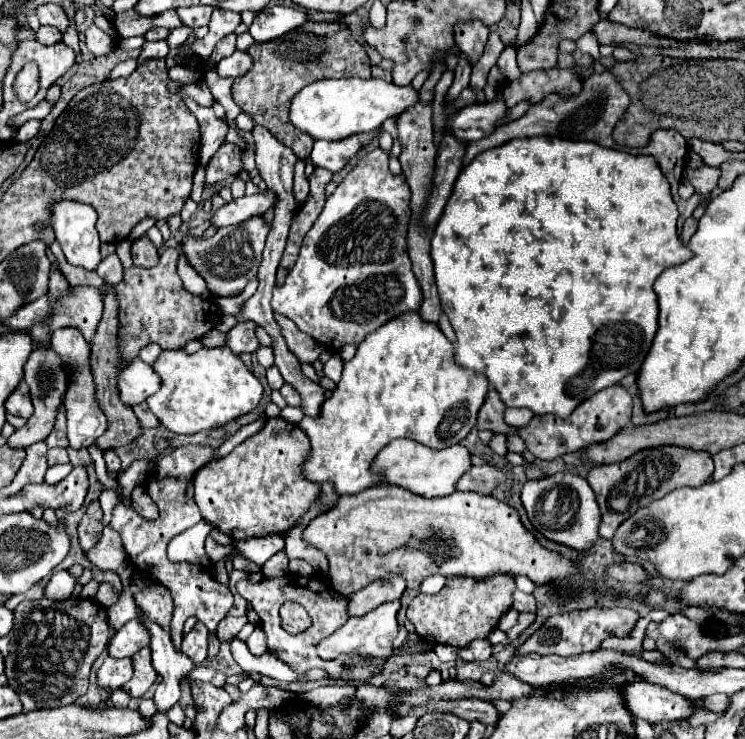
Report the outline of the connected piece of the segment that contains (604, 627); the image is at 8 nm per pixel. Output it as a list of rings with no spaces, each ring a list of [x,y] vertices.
[[[593,607],[593,609],[585,609],[585,611],[569,611],[569,613],[561,613],[561,615],[553,615],[549,617],[543,627],[539,631],[535,631],[519,649],[517,655],[527,655],[527,653],[537,653],[537,655],[577,655],[577,653],[585,653],[585,651],[593,651],[601,645],[603,639],[617,635],[617,637],[627,637],[635,623],[641,617],[627,607]]]

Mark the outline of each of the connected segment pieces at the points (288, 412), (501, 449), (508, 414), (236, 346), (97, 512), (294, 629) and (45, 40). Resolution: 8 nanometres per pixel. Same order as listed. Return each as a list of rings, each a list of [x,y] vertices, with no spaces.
[[[287,405],[285,409],[281,409],[281,415],[279,415],[279,417],[283,417],[285,421],[297,425],[297,423],[303,419],[303,415],[305,415],[305,413],[303,413],[301,407],[289,407],[289,405]]]
[[[496,434],[488,443],[489,447],[500,456],[505,456],[508,453],[507,436],[503,434]]]
[[[507,409],[505,411],[505,421],[515,427],[525,427],[533,419],[533,413],[529,409]]]
[[[237,323],[231,331],[227,331],[225,345],[233,353],[255,353],[259,347],[259,341],[255,337],[255,325],[253,323]]]
[[[93,501],[79,523],[79,541],[85,553],[89,553],[97,545],[97,541],[101,539],[101,531],[103,531],[103,511],[99,507],[99,501]]]
[[[283,603],[281,609],[281,625],[289,631],[289,633],[299,633],[305,631],[311,621],[309,621],[309,613],[305,613],[305,609],[301,609],[297,603]]]
[[[40,26],[35,39],[43,45],[53,45],[62,40],[62,33],[53,26]]]

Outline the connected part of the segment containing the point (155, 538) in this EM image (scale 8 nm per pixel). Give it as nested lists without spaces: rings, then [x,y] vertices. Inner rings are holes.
[[[199,443],[199,445],[175,447],[171,451],[171,455],[155,457],[157,471],[147,477],[145,487],[147,487],[147,493],[151,495],[151,499],[159,507],[157,519],[145,521],[144,518],[140,518],[137,512],[122,502],[119,502],[112,511],[111,527],[115,531],[119,531],[119,535],[123,539],[123,547],[125,547],[129,559],[133,561],[133,565],[137,569],[147,571],[147,575],[151,575],[153,579],[163,583],[171,591],[171,595],[175,595],[173,597],[175,611],[173,611],[173,619],[171,619],[171,639],[179,651],[183,638],[183,623],[187,617],[195,615],[199,621],[203,621],[207,625],[207,629],[215,637],[219,621],[233,607],[231,591],[227,587],[219,585],[207,569],[203,569],[199,565],[191,565],[191,563],[171,563],[165,557],[165,549],[167,549],[169,541],[175,535],[187,531],[189,527],[193,527],[201,521],[201,513],[193,499],[193,477],[205,463],[209,463],[215,457],[215,451],[217,451],[217,447]],[[177,611],[183,615],[177,615]]]

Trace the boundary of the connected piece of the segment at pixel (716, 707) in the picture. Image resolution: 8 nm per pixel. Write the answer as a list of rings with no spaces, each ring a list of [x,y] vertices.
[[[711,695],[711,697],[701,699],[701,705],[703,705],[705,711],[721,715],[729,707],[729,697],[727,695]]]

